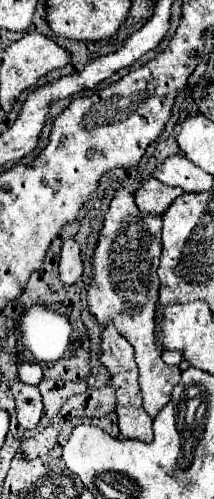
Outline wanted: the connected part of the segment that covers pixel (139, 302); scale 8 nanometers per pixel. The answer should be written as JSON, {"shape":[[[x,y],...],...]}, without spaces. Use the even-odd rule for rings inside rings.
{"shape":[[[118,189],[104,217],[104,229],[100,233],[94,251],[94,279],[86,289],[86,301],[90,313],[94,313],[100,325],[112,323],[134,347],[136,365],[140,369],[140,387],[144,397],[144,411],[154,417],[170,401],[170,391],[178,385],[182,375],[180,367],[166,365],[160,351],[154,345],[148,319],[156,315],[158,303],[158,257],[162,251],[160,241],[162,219],[158,215],[144,215],[138,211],[134,197],[126,189]]]}

